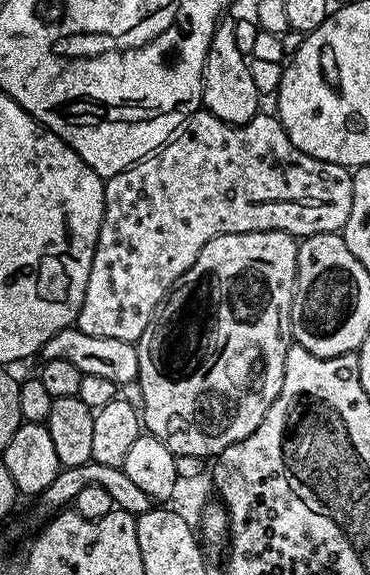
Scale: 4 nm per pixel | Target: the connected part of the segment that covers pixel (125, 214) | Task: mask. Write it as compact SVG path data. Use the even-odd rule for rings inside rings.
M207 111L192 113L186 119L184 125L157 152L149 154L142 161L135 162L130 169L116 173L114 177L110 177L105 181L103 223L97 236L97 246L91 263L91 275L87 279L87 291L83 295L83 307L79 311L75 327L79 331L83 331L83 335L123 339L135 343L141 338L145 328L153 322L154 316L169 290L189 270L191 263L195 263L195 259L199 259L199 251L203 251L203 247L210 239L219 235L254 233L255 231L283 231L298 239L319 235L320 233L336 233L344 230L347 215L351 215L352 194L352 172L339 163L327 163L323 159L315 159L311 155L299 151L299 147L295 147L295 143L291 143L291 139L286 135L280 119L272 112L258 112L256 117L252 117L250 121L242 125L229 125L223 119L219 119Z

